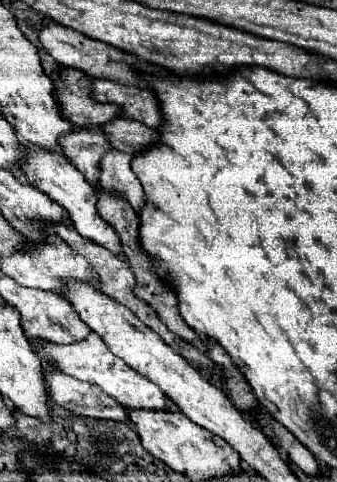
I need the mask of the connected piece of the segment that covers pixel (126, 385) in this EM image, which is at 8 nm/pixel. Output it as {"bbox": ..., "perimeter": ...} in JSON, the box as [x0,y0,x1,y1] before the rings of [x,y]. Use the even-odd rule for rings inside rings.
{"bbox":[33,333,175,411],"perimeter":[[[91,333],[85,341],[73,343],[73,345],[49,345],[49,343],[33,343],[33,351],[41,357],[43,365],[47,365],[47,359],[53,359],[61,373],[69,373],[71,377],[77,377],[79,381],[89,381],[93,385],[99,385],[107,395],[111,395],[115,401],[119,401],[125,409],[153,409],[153,411],[175,411],[173,401],[157,387],[153,381],[137,373],[133,367],[125,365],[119,357],[115,357],[109,347],[103,343],[103,339],[97,333]]]}

